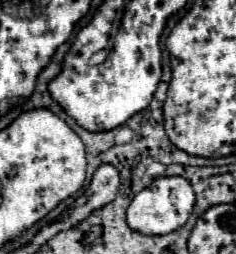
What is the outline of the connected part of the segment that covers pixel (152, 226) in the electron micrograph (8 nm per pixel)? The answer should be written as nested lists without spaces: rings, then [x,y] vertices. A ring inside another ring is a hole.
[[[157,177],[137,193],[127,209],[127,225],[143,235],[167,235],[185,225],[195,207],[195,193],[185,177]]]

